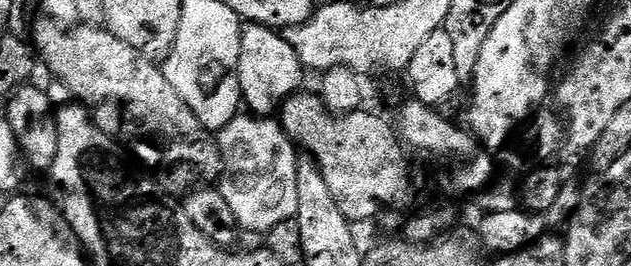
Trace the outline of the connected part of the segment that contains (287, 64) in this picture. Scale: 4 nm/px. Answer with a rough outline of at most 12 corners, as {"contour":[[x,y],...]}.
{"contour":[[248,22],[239,87],[271,116],[300,93],[305,68],[280,31]]}

